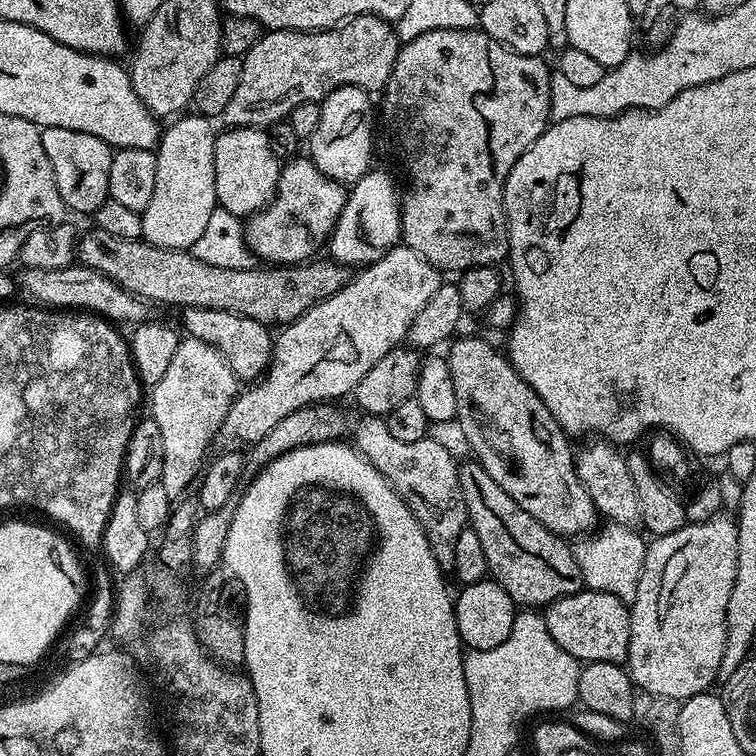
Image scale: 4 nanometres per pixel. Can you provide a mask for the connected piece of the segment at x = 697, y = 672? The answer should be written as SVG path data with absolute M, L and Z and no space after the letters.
M717 514L697 524L685 522L674 534L657 536L647 545L638 594L630 602L630 650L626 661L626 671L639 691L683 702L717 683L726 646L726 608L738 567L736 525L731 515Z

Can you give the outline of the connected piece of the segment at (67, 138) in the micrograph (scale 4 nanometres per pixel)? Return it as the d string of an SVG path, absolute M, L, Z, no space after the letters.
M45 128L40 137L42 150L46 150L46 158L50 158L54 182L58 182L58 194L62 194L65 209L69 213L94 214L98 206L102 206L102 202L110 198L108 187L113 149L109 148L106 142L102 142L102 138L94 138L94 134L82 134L82 130Z

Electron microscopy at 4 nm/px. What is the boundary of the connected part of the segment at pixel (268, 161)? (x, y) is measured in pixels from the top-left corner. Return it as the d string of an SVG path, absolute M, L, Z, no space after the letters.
M228 128L221 131L214 146L217 205L241 218L261 212L276 197L281 167L281 157L272 153L272 137L264 128Z

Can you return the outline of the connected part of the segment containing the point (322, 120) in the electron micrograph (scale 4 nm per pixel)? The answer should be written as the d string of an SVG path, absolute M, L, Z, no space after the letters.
M342 86L319 101L318 130L310 138L310 159L326 178L351 186L369 172L372 162L372 100L373 97L358 86Z

